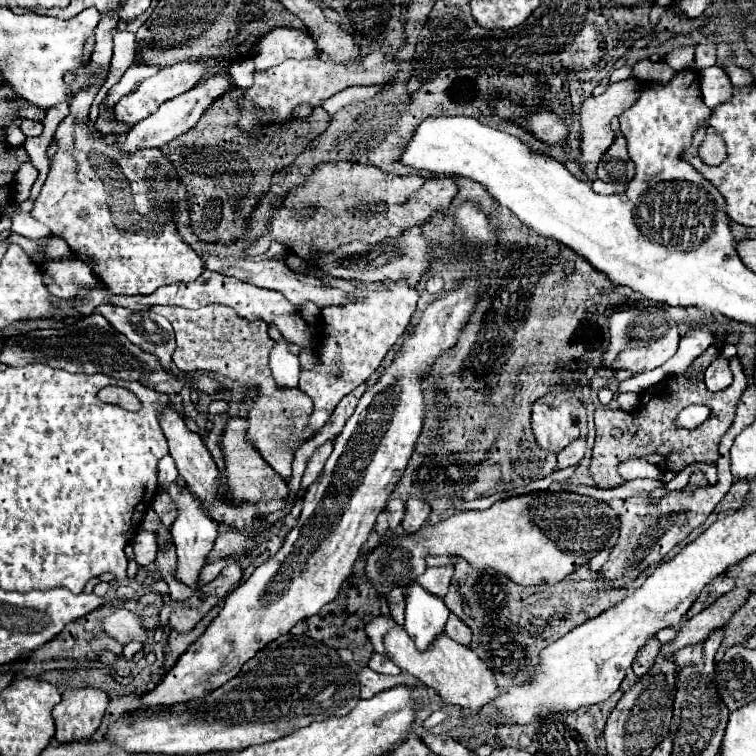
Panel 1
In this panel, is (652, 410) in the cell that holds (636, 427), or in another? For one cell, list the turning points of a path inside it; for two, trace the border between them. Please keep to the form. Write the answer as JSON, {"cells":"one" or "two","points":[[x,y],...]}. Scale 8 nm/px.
{"cells":"one","points":[[642,420]]}

